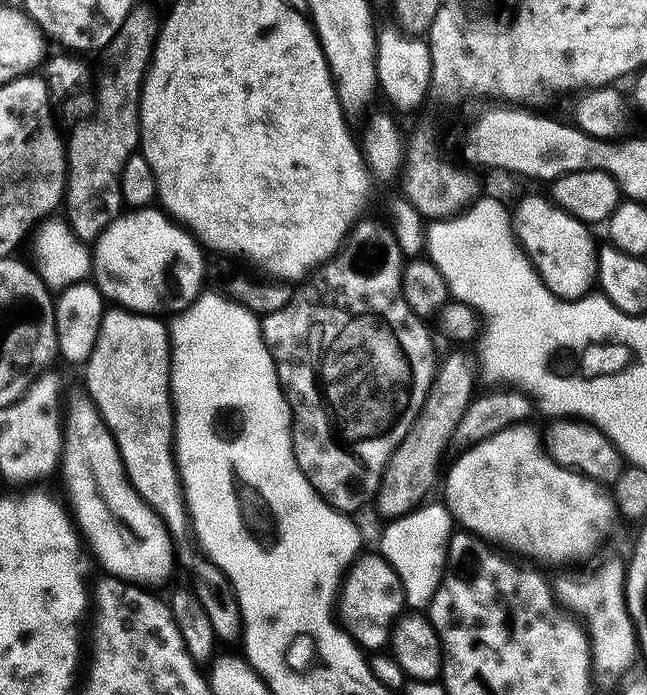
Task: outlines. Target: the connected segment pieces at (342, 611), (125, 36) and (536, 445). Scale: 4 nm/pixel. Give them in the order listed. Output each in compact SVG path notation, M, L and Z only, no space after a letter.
M361 554L352 561L351 568L344 573L343 581L340 585L338 593L338 620L345 632L360 645L361 649L376 648L372 650L380 650L380 648L389 643L392 639L392 627L396 625L402 613L405 611L404 591L402 590L402 582L398 578L398 574L394 574L394 570L384 561L384 557L379 554L367 556Z
M137 3L122 22L118 34L102 49L104 56L100 60L100 73L94 76L94 111L80 124L66 140L68 153L68 182L64 190L63 203L68 204L66 219L76 237L85 242L95 241L121 215L124 199L120 193L120 175L126 158L137 151L140 143L140 92L144 88L144 76L148 73L148 64L152 61L152 49L156 47L156 37L160 34L162 20L150 5Z
M532 422L512 424L472 448L463 449L457 456L460 457L452 465L447 465L446 475L442 480L444 500L448 503L449 514L453 516L451 519L463 531L470 532L501 549L509 548L504 550L509 553L517 552L512 553L517 557L525 556L528 559L525 561L540 565L576 564L579 560L588 560L607 538L612 523L618 520L616 502L612 499L609 489L603 488L603 483L589 480L579 472L555 464L542 443L541 429L539 432Z

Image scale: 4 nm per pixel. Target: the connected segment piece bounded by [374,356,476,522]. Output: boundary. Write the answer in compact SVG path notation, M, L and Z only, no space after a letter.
M448 356L445 360L443 357L432 378L430 390L423 397L420 413L410 426L409 432L399 442L381 474L374 505L376 504L377 514L385 516L383 518L385 521L396 522L407 517L404 515L414 511L427 498L428 491L435 482L437 485L442 465L445 463L444 451L449 451L454 430L458 422L462 422L462 414L466 414L468 405L474 399L474 391L472 392L474 382L476 383L475 377L472 378L470 373L464 372L462 357Z

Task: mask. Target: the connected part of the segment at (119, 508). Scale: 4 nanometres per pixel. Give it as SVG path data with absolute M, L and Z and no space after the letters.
M83 391L74 393L69 400L67 397L62 408L62 427L64 451L58 468L61 473L64 471L64 488L68 491L66 504L87 551L96 555L97 562L105 568L103 571L107 575L115 576L118 580L127 580L137 586L166 583L171 578L172 571L177 571L178 568L176 545L172 535L160 515L141 498L138 490L134 490L118 454L118 446L114 442L112 432L91 397Z

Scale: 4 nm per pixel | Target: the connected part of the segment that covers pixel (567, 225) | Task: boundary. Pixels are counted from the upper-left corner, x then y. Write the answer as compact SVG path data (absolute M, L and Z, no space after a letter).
M547 195L522 197L516 208L514 204L511 218L520 247L554 295L563 300L577 300L593 291L597 283L598 244L592 241L593 229L589 225L555 207Z

